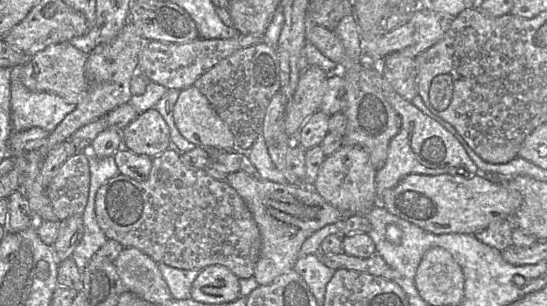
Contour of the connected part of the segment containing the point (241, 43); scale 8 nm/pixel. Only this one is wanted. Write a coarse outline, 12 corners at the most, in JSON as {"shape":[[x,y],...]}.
{"shape":[[263,36],[142,39],[138,71],[183,90]]}

